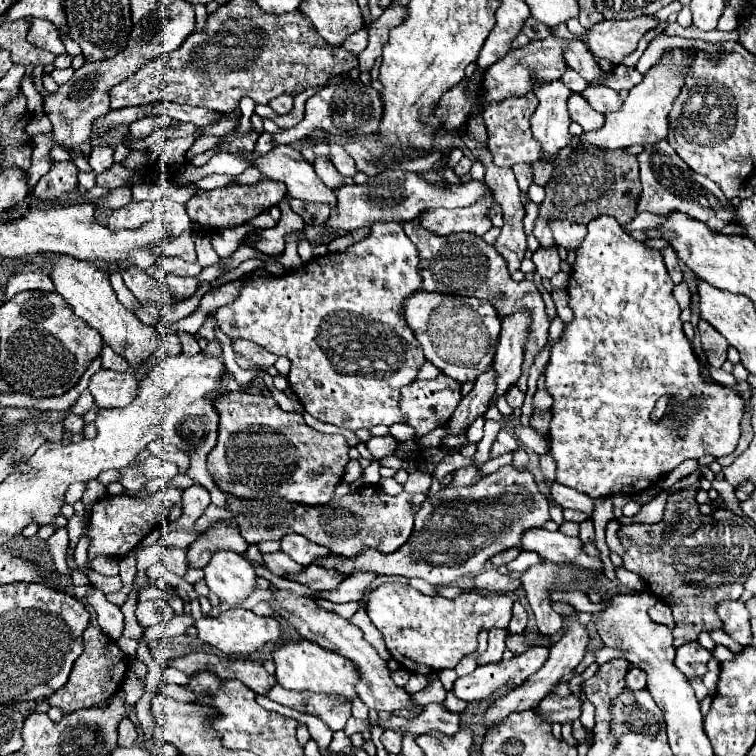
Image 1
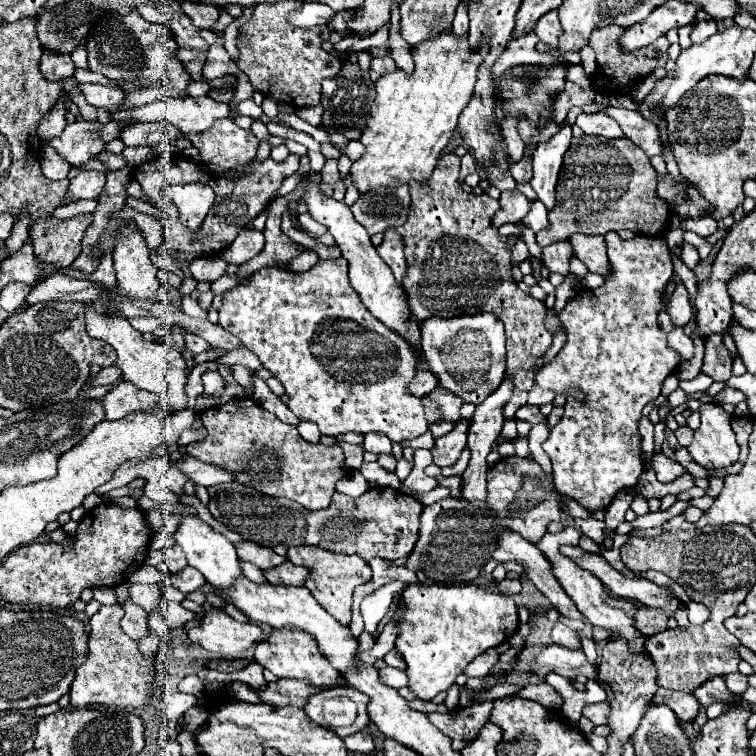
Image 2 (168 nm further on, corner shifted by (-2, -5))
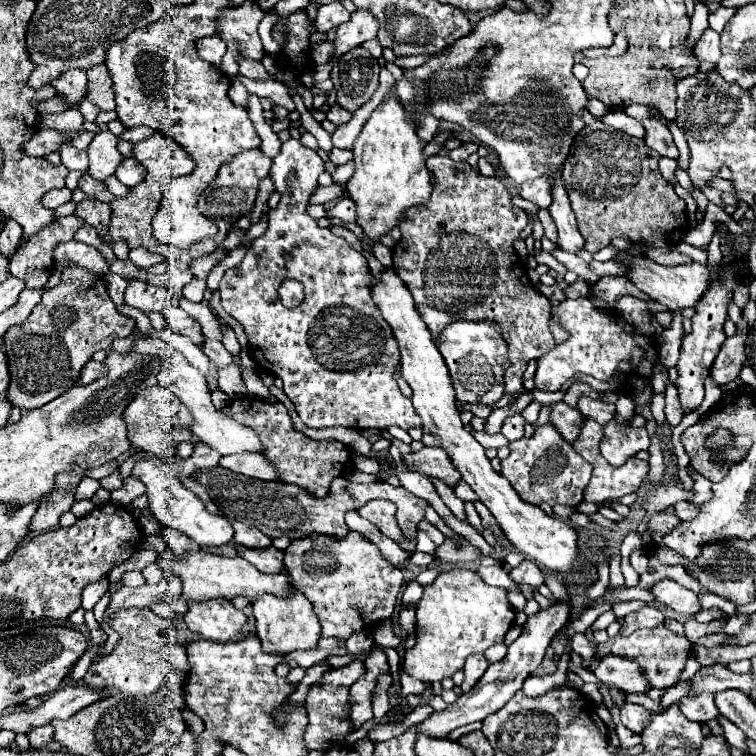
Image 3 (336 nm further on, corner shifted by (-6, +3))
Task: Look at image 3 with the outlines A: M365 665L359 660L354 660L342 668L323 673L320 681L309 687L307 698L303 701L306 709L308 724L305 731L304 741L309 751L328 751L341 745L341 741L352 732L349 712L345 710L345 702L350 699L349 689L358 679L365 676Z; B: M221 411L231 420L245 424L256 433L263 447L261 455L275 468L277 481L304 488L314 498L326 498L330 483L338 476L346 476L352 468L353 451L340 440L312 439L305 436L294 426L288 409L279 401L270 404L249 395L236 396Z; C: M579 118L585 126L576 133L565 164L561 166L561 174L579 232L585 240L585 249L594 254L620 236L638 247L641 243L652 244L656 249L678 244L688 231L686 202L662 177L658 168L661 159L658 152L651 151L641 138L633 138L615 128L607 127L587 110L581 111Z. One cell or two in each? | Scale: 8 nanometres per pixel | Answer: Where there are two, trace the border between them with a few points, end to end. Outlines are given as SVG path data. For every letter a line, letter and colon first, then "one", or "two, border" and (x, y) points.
A: one
B: one
C: one

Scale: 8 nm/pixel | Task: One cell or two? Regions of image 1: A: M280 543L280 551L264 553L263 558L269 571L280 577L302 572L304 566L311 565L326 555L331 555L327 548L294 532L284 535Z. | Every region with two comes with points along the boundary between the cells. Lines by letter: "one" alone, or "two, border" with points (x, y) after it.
A: two, border (280, 550), (292, 558), (303, 566)

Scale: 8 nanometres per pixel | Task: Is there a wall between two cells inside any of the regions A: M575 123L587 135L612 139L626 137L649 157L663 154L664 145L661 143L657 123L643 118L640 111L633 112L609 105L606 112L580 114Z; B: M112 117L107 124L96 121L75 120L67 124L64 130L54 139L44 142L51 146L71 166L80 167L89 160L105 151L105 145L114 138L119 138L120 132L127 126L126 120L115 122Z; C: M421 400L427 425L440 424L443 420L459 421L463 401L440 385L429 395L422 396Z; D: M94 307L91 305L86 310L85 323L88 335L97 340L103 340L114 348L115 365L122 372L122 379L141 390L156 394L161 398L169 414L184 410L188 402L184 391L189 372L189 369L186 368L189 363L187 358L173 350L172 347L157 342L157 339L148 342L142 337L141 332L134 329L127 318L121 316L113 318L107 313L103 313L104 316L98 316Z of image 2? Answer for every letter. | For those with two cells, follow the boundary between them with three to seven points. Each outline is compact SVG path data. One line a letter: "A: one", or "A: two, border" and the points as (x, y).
A: two, border (604, 112), (619, 125), (625, 136)
B: one
C: two, border (427, 395), (438, 408), (443, 419)
D: one

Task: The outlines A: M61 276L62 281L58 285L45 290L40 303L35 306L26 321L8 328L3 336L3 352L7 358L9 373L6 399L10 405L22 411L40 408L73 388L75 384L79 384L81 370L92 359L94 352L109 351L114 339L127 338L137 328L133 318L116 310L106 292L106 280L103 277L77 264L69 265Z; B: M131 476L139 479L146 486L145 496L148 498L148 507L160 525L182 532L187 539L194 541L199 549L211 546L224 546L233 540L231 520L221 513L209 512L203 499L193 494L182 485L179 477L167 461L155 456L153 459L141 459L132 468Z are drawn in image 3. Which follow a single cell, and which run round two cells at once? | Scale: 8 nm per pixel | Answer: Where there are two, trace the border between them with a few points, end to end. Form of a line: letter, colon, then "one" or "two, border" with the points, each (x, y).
A: one
B: one

